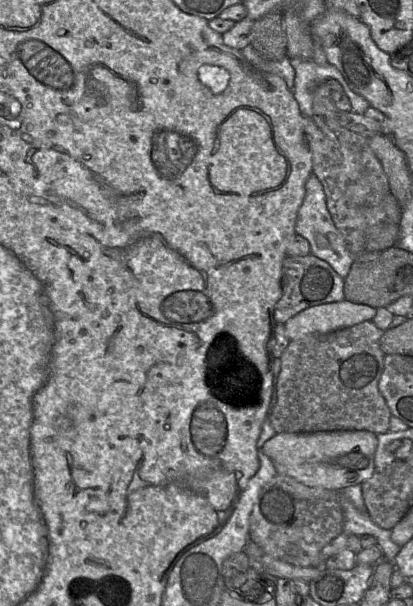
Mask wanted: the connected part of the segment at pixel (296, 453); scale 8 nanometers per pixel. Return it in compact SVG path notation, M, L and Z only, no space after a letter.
M358 430L277 433L264 443L261 451L271 459L277 475L292 477L309 487L340 491L361 484L373 475L376 448L377 434Z

